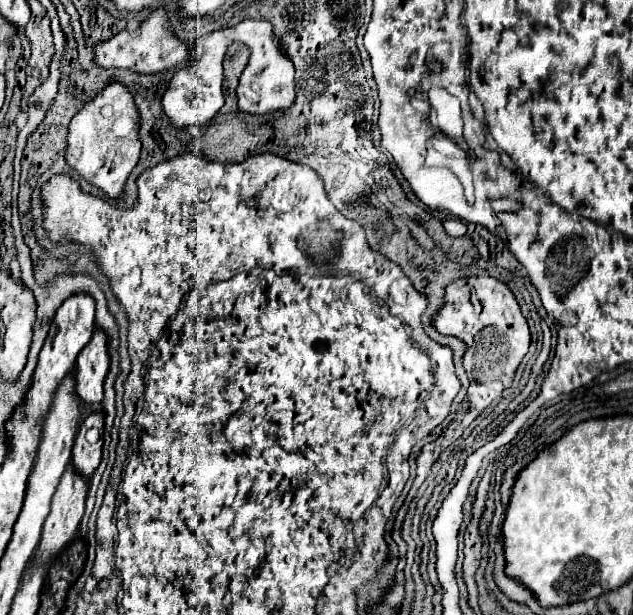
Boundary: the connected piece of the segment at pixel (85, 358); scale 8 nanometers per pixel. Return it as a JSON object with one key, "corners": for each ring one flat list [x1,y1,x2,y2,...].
{"corners":[[96,328,90,342,76,360,76,394,86,404,100,404,104,398,104,380,110,370,108,336]]}

